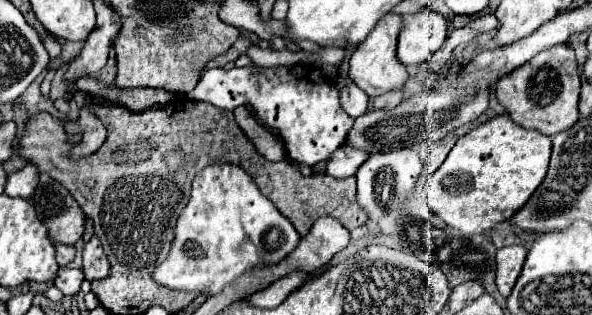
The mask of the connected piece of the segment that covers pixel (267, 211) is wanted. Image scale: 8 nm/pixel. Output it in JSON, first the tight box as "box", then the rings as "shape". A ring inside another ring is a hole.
{"box":[153,165,299,295],"shape":[[[209,165],[197,173],[193,179],[191,199],[177,221],[175,241],[169,257],[155,269],[153,279],[169,289],[185,289],[197,291],[201,295],[217,295],[225,285],[233,283],[239,275],[251,271],[251,267],[279,263],[285,259],[299,243],[299,233],[291,225],[287,217],[279,213],[279,209],[259,191],[257,183],[237,165]]]}

